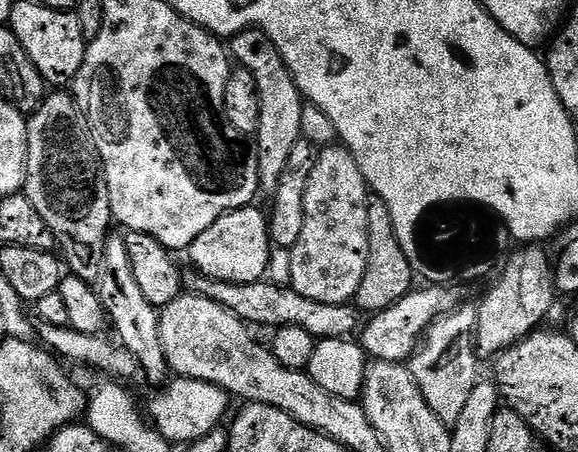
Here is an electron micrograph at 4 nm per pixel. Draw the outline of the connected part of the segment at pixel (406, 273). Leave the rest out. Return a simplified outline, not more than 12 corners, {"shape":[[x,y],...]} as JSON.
{"shape":[[368,198],[363,313],[388,310],[415,287],[388,206]]}

